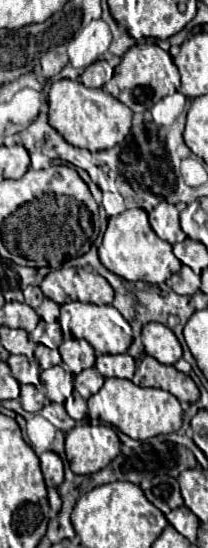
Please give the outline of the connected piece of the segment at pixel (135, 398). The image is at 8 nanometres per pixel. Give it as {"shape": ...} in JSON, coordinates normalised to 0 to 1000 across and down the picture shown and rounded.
{"shape":[[[519,690],[481,715],[438,723],[418,737],[433,774],[543,777],[644,803],[712,803],[760,792],[817,792],[875,777],[875,745],[846,723],[769,708],[683,708],[587,690]]]}

